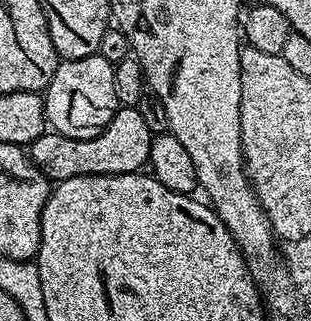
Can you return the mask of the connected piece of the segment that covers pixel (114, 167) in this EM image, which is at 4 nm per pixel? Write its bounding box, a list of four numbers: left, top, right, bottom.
[29,106,152,184]

